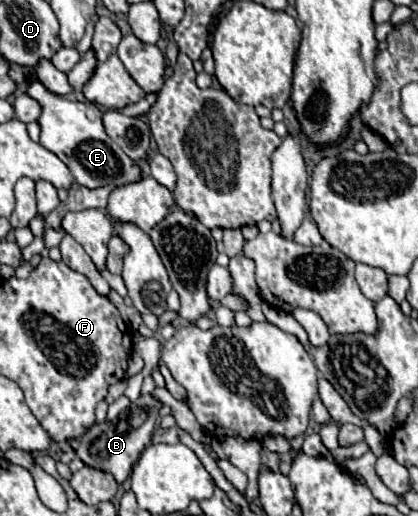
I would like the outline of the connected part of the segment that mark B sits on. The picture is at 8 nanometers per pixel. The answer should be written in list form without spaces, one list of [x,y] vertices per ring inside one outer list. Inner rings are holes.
[[[151,395],[139,397],[135,403],[131,403],[131,407],[127,411],[119,413],[117,421],[93,425],[81,437],[81,443],[79,443],[79,449],[77,449],[77,457],[89,467],[95,467],[99,471],[111,473],[115,477],[115,481],[121,485],[131,475],[133,463],[139,459],[141,451],[149,443],[151,433],[155,429],[155,421],[157,421],[159,409],[161,409],[161,403],[157,399],[153,399]]]

